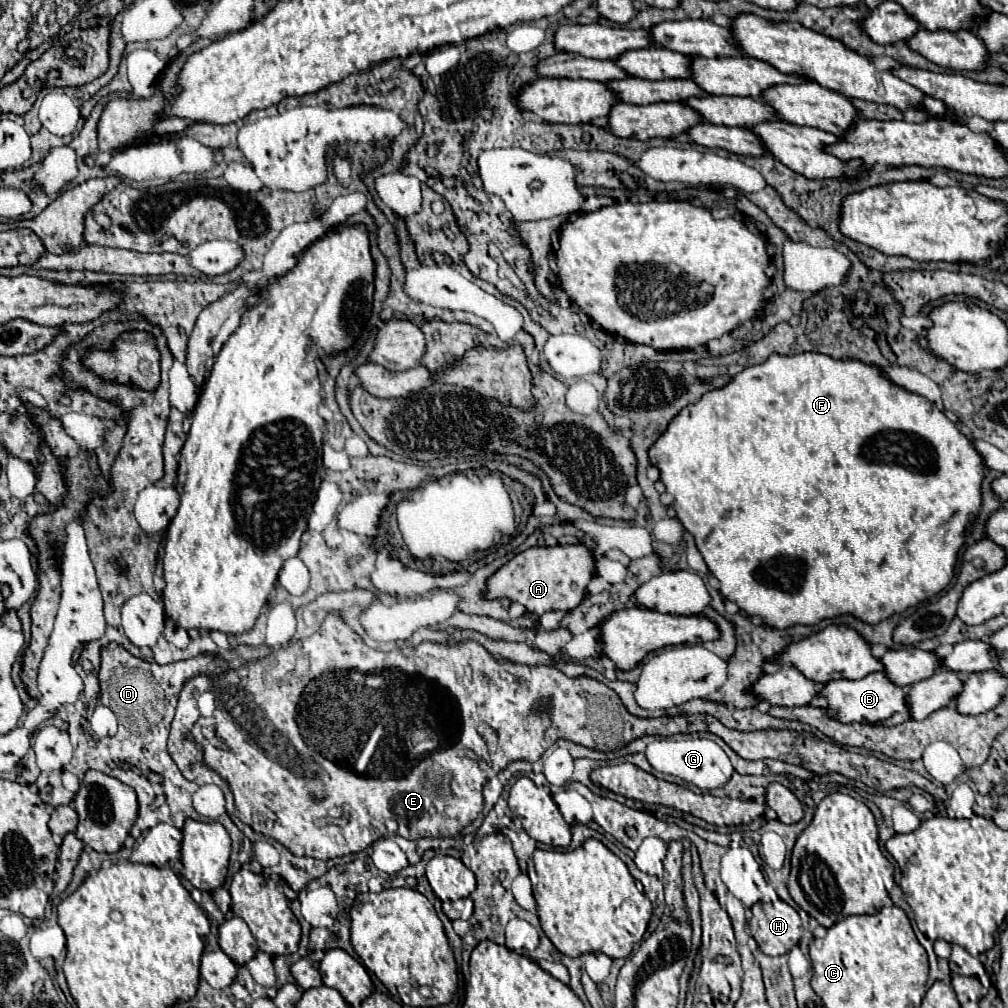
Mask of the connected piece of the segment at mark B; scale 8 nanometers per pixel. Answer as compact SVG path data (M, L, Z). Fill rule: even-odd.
M871 673L857 681L829 681L819 689L819 697L827 699L825 713L827 717L843 723L859 721L859 723L879 723L881 725L899 725L909 719L905 707L905 691L893 685L885 673Z

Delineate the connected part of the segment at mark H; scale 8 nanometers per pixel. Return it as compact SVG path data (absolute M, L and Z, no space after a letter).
M771 901L771 903L757 903L751 907L751 919L749 919L749 935L757 941L759 949L771 957L785 955L793 945L799 943L803 937L803 925L797 915L797 911L787 905L785 901Z

